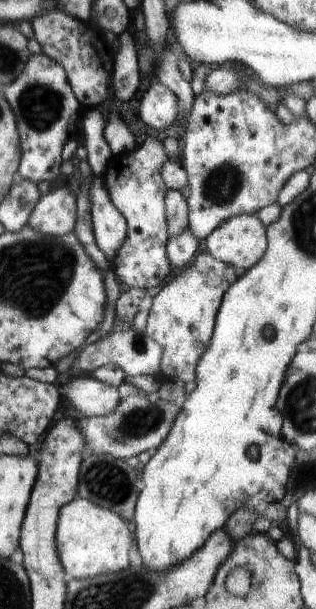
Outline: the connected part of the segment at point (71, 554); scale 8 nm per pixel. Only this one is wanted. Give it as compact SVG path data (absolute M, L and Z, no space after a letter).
M76 493L75 497L59 510L56 548L68 579L85 579L101 574L112 574L125 569L129 567L130 553L134 550L134 546L133 532L127 528L127 522L119 513L109 508L104 508Z

